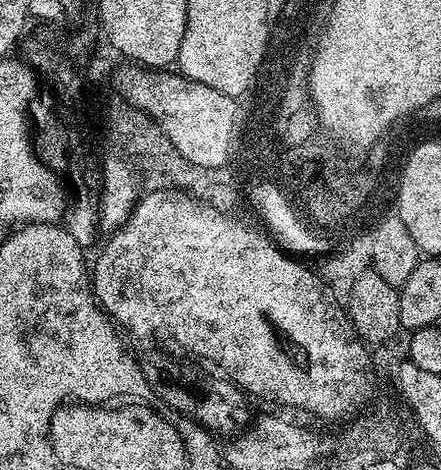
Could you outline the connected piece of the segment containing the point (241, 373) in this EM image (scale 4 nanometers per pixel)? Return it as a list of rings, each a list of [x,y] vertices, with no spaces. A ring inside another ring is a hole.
[[[168,189],[164,191],[154,191],[152,193],[146,194],[139,202],[136,203],[132,210],[132,215],[126,220],[124,226],[108,238],[108,241],[112,243],[112,246],[109,246],[106,241],[104,242],[106,247],[108,248],[107,252],[104,252],[104,258],[101,258],[98,254],[95,255],[94,260],[100,263],[100,267],[96,268],[94,266],[91,267],[90,270],[90,285],[92,288],[92,293],[96,295],[96,301],[100,303],[101,310],[104,311],[105,314],[108,315],[109,319],[121,331],[129,330],[130,333],[133,334],[136,338],[152,338],[155,334],[161,334],[164,338],[173,338],[174,341],[177,342],[178,345],[181,346],[182,349],[185,350],[188,354],[197,354],[200,358],[205,358],[208,363],[213,367],[221,366],[223,373],[227,375],[231,381],[235,382],[239,389],[243,390],[245,395],[251,396],[253,399],[256,398],[265,398],[268,402],[277,402],[280,406],[293,406],[296,410],[305,410],[308,414],[317,414],[320,418],[346,418],[345,420],[351,419],[353,416],[359,415],[361,411],[365,409],[363,407],[367,404],[368,401],[372,398],[372,362],[368,359],[368,350],[369,347],[365,345],[365,343],[360,341],[359,336],[356,335],[356,329],[352,326],[352,321],[348,319],[345,307],[343,305],[340,306],[336,303],[336,298],[331,294],[332,290],[329,289],[327,285],[325,285],[323,279],[320,278],[319,273],[315,269],[312,270],[308,266],[303,266],[303,261],[297,260],[293,257],[292,254],[285,252],[281,249],[280,246],[276,244],[275,241],[263,229],[260,228],[247,228],[246,231],[243,231],[242,225],[239,223],[239,217],[231,218],[228,215],[223,215],[222,212],[218,212],[214,208],[208,208],[207,206],[203,206],[199,203],[199,200],[193,198],[190,194],[185,193],[183,190],[178,189]]]

